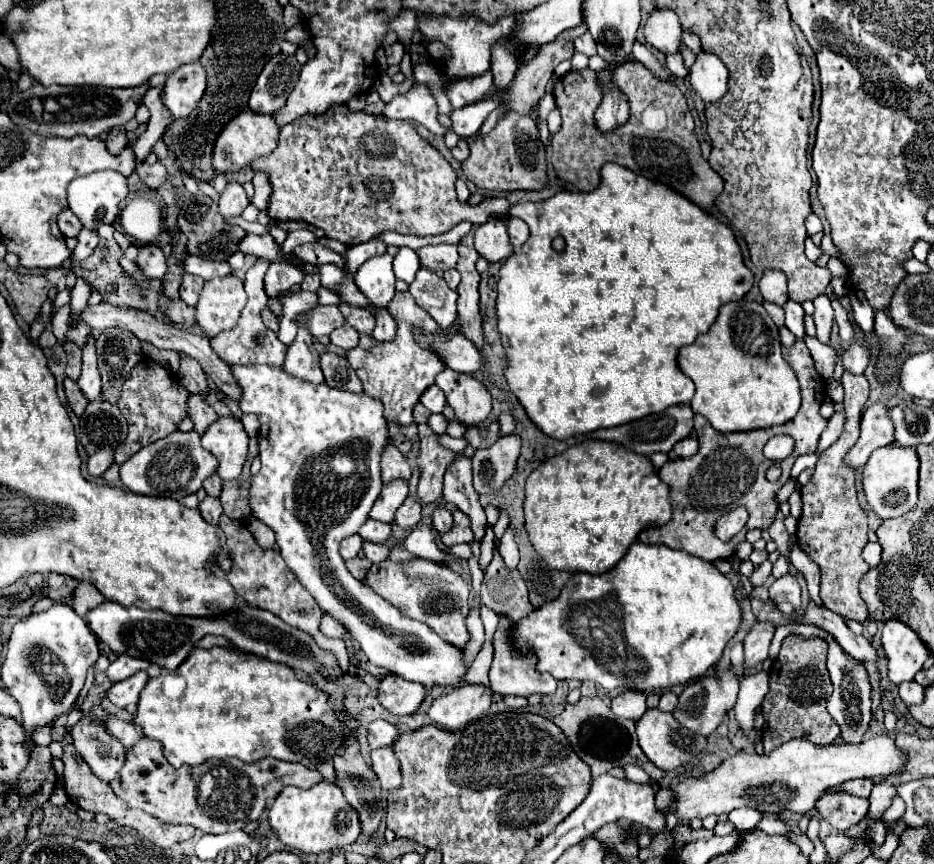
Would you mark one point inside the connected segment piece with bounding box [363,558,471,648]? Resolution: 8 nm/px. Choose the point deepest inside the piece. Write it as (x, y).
(426, 591)

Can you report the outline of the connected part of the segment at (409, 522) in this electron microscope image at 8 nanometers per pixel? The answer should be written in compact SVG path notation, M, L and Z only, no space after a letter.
M407 498L395 512L395 524L401 528L413 528L421 520L421 504L415 498Z

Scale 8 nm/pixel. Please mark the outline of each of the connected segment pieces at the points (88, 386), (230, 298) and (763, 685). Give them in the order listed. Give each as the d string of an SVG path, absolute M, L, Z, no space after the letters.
M91 338L83 348L83 370L81 370L81 378L77 380L81 392L89 402L99 400L101 394L101 376L97 372L97 356L95 356L93 342L95 338Z
M235 274L205 282L195 306L201 330L207 336L217 336L219 332L233 328L245 302L247 294L243 290L243 282Z
M761 670L755 674L747 674L739 680L739 684L741 684L741 690L739 690L739 698L735 704L735 714L737 714L741 728L745 730L747 738L749 738L749 742L755 744L761 734L757 734L753 728L753 710L757 706L761 706L765 694L767 694L767 672Z

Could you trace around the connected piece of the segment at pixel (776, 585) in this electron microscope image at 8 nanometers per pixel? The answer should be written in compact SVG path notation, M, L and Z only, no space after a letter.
M787 572L769 586L769 598L781 612L795 612L801 608L801 588L795 574Z

